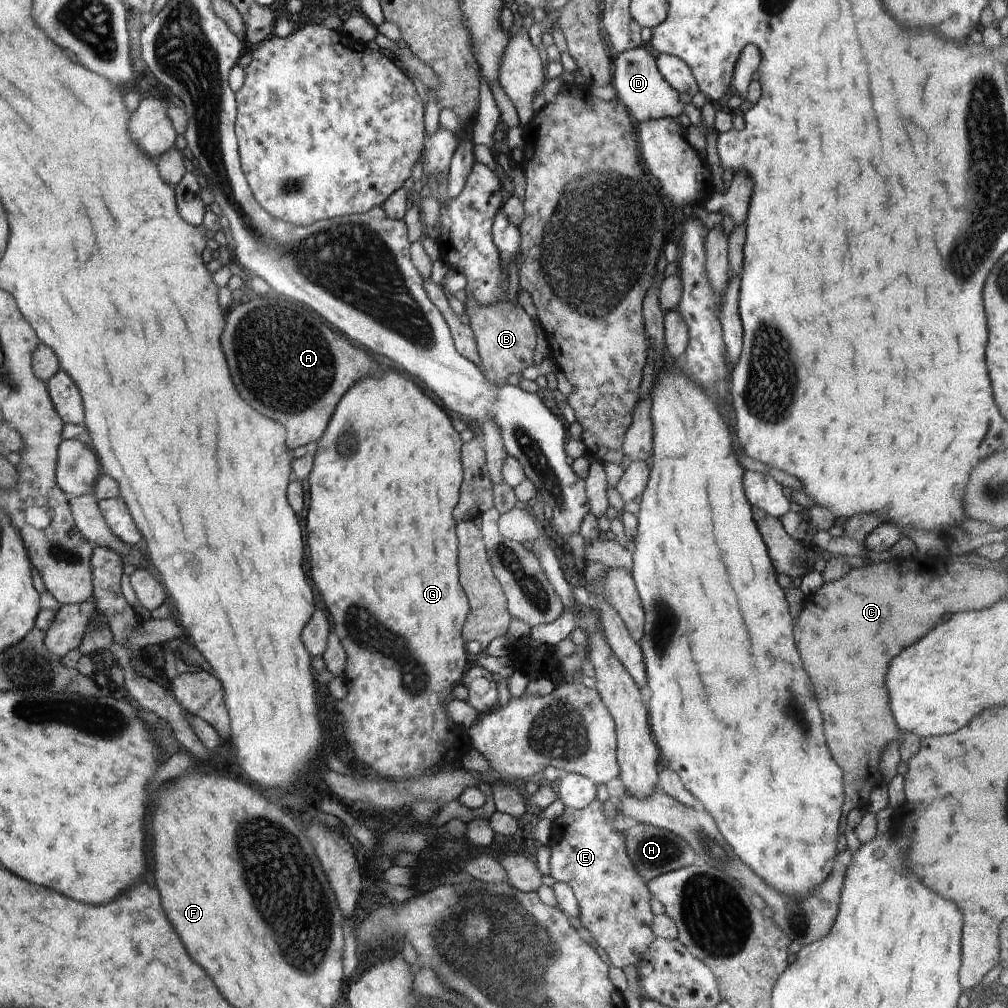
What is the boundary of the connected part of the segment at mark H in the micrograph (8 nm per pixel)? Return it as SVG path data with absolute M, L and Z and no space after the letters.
M641 823L629 828L624 834L627 855L646 882L658 875L703 862L694 849L681 836L672 831Z

